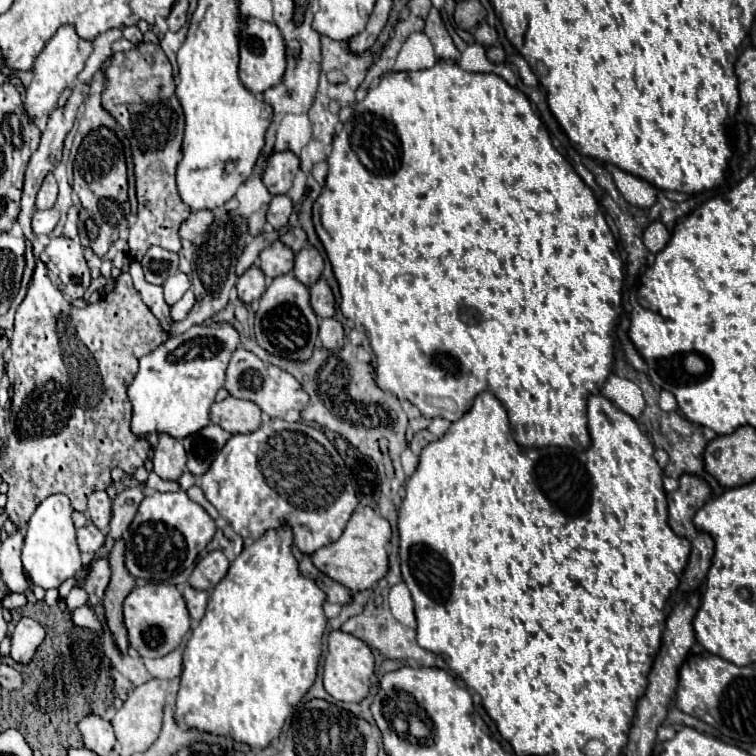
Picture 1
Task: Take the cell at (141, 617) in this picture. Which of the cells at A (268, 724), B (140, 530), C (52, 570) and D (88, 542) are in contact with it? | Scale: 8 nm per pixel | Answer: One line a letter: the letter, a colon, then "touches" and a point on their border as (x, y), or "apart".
A: touches (187, 635)
B: touches (158, 582)
C: apart
D: apart

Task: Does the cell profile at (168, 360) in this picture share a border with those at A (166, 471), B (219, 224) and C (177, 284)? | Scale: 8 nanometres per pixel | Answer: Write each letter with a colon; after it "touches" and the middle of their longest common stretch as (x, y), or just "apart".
A: touches (171, 436)
B: touches (192, 326)
C: apart

